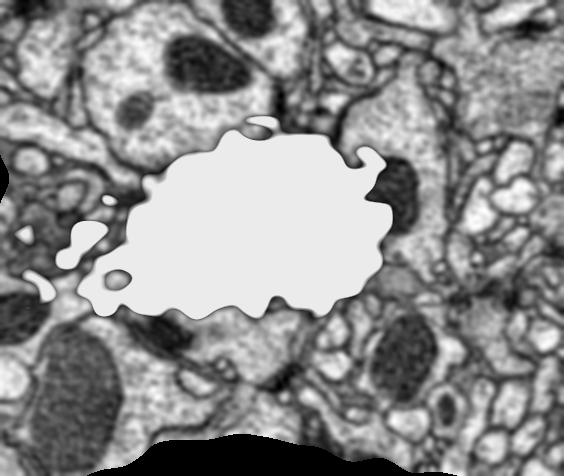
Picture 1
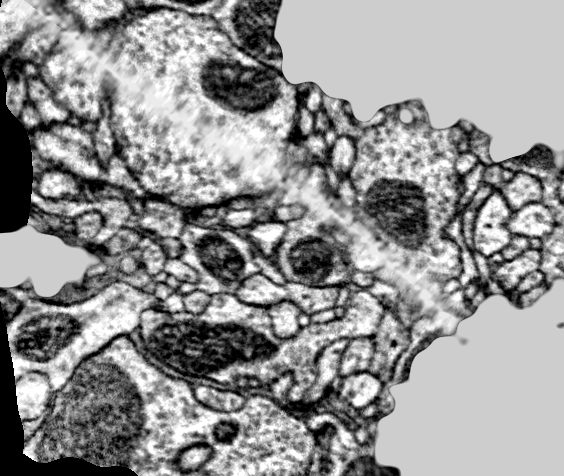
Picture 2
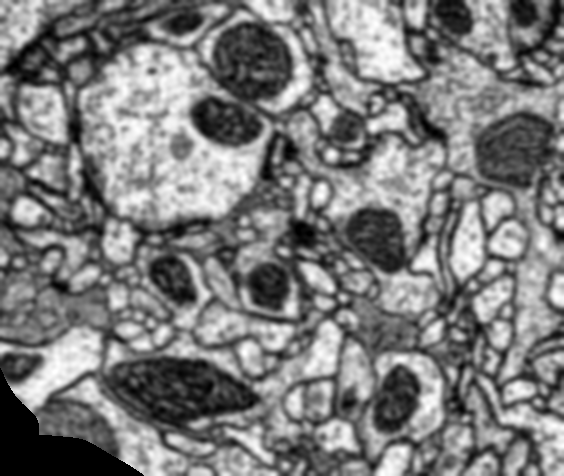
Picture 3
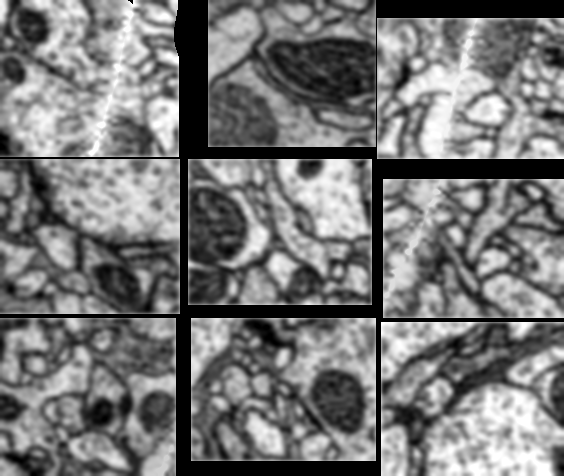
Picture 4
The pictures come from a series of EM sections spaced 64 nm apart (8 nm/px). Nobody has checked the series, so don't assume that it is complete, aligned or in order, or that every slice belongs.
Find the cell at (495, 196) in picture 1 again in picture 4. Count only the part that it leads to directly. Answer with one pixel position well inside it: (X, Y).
(492, 110)

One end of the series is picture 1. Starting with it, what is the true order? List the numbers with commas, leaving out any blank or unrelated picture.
1, 2, 3, 4

